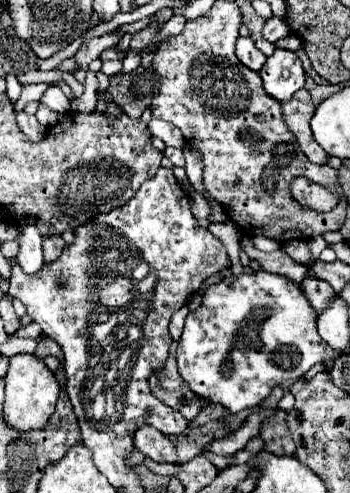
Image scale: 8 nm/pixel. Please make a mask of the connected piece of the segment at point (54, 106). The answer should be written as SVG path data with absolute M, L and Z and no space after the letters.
M49 86L49 90L43 94L41 104L49 106L51 110L55 110L55 112L59 112L59 114L65 114L65 112L71 110L71 108L69 108L71 100L69 100L69 98L61 92L61 88L57 88L57 86Z

